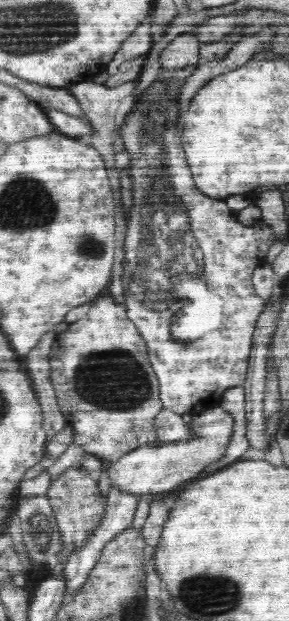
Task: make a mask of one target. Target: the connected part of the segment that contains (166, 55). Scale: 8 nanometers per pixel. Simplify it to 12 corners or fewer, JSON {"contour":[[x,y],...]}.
{"contour":[[179,34],[160,54],[161,71],[196,65],[197,36]]}

